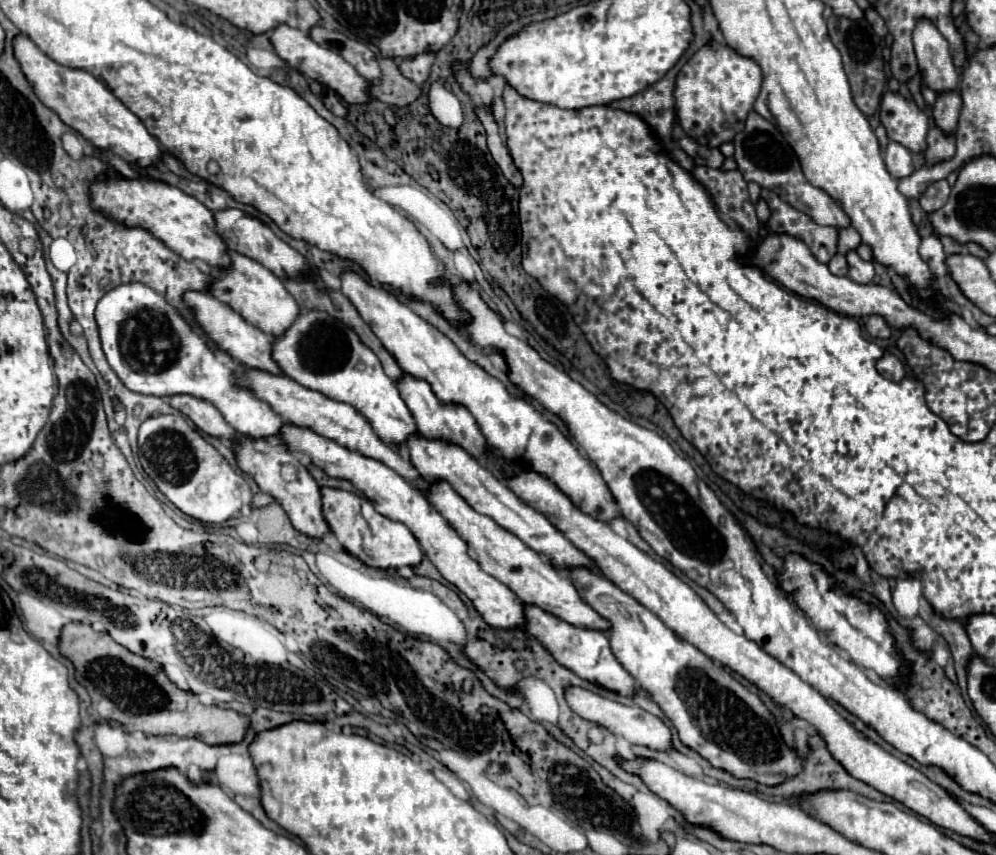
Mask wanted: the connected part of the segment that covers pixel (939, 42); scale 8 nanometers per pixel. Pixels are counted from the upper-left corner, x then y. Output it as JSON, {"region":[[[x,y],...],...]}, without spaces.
{"region":[[[923,18],[917,22],[913,30],[913,44],[923,84],[935,92],[951,90],[951,86],[957,88],[957,70],[951,60],[949,42],[931,20]]]}

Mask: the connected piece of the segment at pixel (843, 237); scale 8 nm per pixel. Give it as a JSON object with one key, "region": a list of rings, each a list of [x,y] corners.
{"region":[[[847,226],[847,228],[839,230],[839,250],[843,250],[843,252],[855,250],[859,246],[859,242],[861,242],[861,238],[859,238],[855,228]]]}

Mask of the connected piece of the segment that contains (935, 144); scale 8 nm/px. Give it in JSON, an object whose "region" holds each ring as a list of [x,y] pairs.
{"region":[[[931,126],[929,134],[927,134],[927,152],[925,152],[925,160],[927,164],[935,164],[939,160],[947,160],[953,158],[955,154],[955,136],[953,132],[945,132],[937,126]]]}

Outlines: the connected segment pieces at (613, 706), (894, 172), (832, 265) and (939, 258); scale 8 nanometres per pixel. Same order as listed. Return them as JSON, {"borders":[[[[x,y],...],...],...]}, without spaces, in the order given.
{"borders":[[[[565,686],[565,700],[575,714],[579,714],[581,718],[595,722],[599,726],[605,726],[613,734],[621,734],[631,744],[641,744],[641,746],[647,746],[653,750],[673,750],[669,728],[657,716],[653,716],[653,714],[649,714],[637,706],[623,706],[619,702],[607,700],[607,698],[595,694],[587,688],[581,688],[581,686]]],[[[889,142],[887,148],[885,148],[885,154],[883,154],[883,160],[885,160],[885,166],[889,170],[889,174],[893,178],[905,178],[913,172],[913,158],[911,158],[911,152],[901,146],[899,142]]],[[[835,254],[829,262],[829,270],[835,274],[835,276],[847,276],[849,272],[849,264],[847,264],[847,258],[843,254]]],[[[931,234],[927,238],[923,238],[921,242],[921,248],[919,248],[919,254],[923,254],[923,260],[931,266],[931,272],[937,276],[937,278],[943,278],[947,274],[947,256],[943,252],[943,244],[941,244],[941,238],[939,234]]]]}

